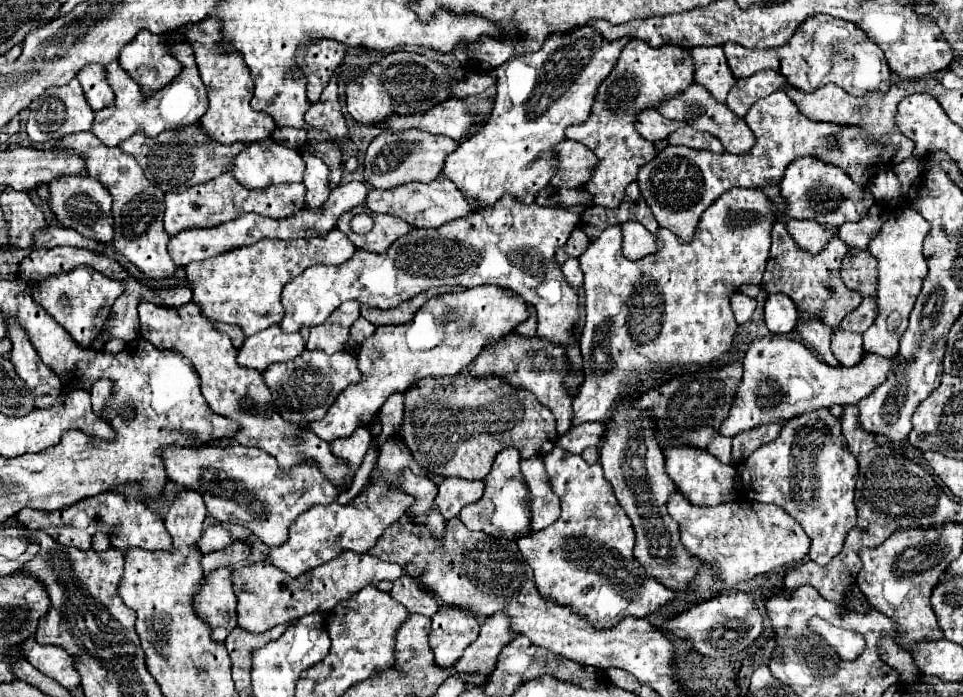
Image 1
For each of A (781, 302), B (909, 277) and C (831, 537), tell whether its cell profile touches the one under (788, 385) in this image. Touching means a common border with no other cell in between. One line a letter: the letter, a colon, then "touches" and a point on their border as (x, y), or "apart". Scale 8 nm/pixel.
A: touches (781, 334)
B: touches (881, 355)
C: touches (806, 413)

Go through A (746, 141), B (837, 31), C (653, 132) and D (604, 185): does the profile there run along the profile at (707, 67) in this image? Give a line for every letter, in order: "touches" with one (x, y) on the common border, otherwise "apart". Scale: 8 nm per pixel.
A: touches (709, 93)
B: touches (727, 63)
C: apart
D: touches (694, 64)

